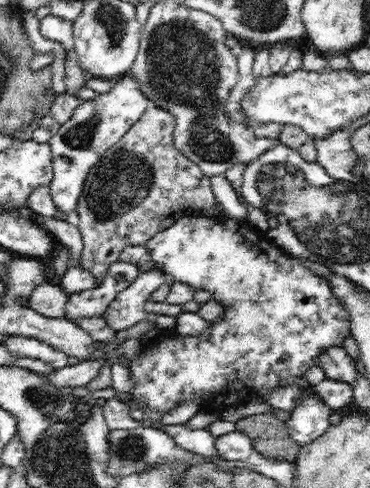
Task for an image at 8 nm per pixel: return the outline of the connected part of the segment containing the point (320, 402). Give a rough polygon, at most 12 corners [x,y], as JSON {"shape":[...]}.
{"shape":[[316,386],[297,390],[285,423],[304,446],[326,432],[334,410]]}

